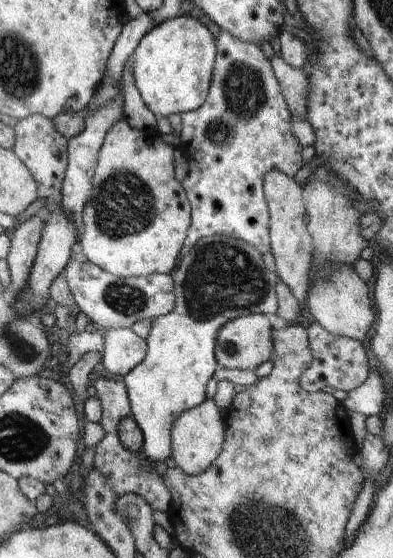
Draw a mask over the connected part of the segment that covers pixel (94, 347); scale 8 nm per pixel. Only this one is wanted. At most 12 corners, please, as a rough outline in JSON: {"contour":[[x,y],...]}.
{"contour":[[72,258],[64,270],[93,332],[72,334],[68,367],[104,353],[106,329],[174,310],[170,274],[116,277]]}

